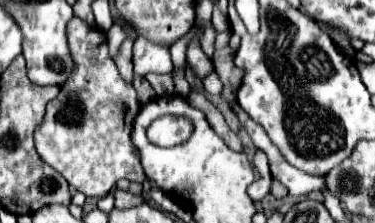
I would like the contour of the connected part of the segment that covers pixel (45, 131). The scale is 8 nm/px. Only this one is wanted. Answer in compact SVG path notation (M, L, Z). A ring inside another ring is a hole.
M74 16L66 26L66 36L74 58L74 70L62 84L60 94L46 106L44 122L34 134L36 150L74 190L100 198L114 190L116 182L122 178L132 182L146 180L130 140L132 122L140 110L140 102L134 88L120 78L114 60L108 56L106 38L98 28L90 28Z

